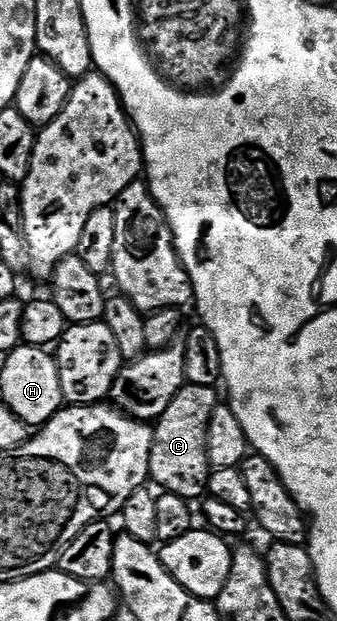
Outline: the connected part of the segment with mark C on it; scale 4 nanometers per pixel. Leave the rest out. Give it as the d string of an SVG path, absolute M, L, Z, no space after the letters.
M187 384L167 404L167 412L153 426L153 443L149 461L149 477L161 485L162 491L186 500L206 497L211 467L207 454L207 428L219 404L218 391L203 384Z

